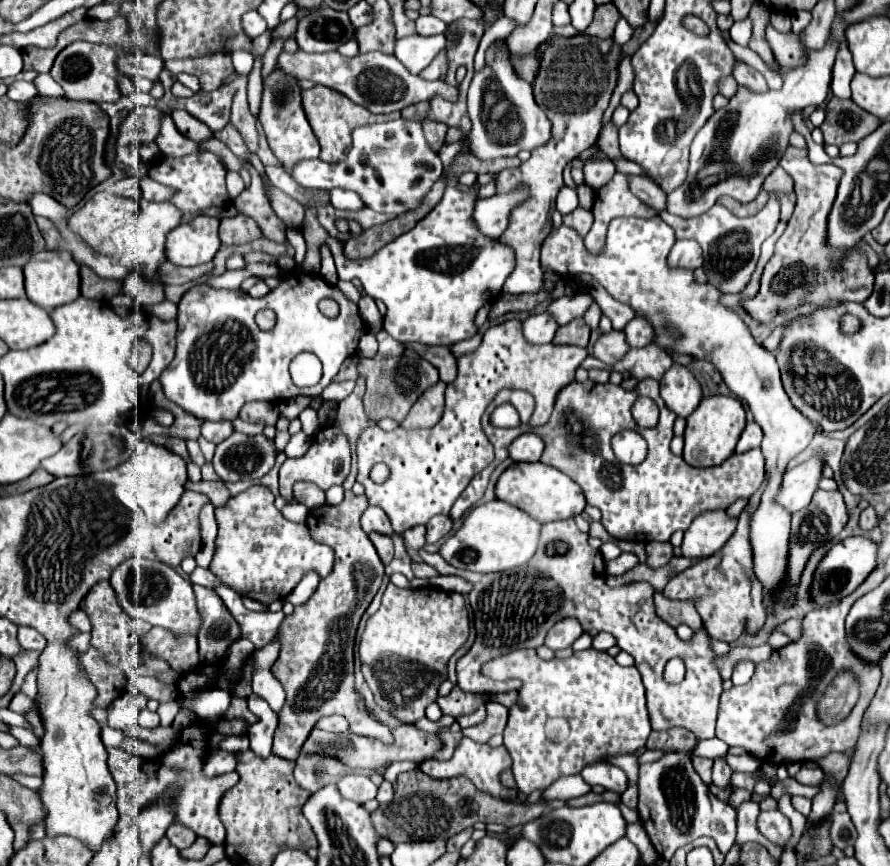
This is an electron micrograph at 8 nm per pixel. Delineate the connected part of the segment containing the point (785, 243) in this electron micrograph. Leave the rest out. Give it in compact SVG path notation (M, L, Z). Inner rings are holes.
M792 146L782 156L780 166L794 178L798 202L784 234L776 242L774 256L764 268L760 292L752 300L746 300L744 308L758 322L768 322L780 310L796 308L806 302L814 306L840 304L848 300L864 302L874 288L874 270L868 266L868 258L862 244L854 248L834 248L828 244L828 216L836 200L838 184L842 180L844 170L834 164L814 166L810 164L806 152L800 152ZM774 284L782 284L782 294L772 290Z

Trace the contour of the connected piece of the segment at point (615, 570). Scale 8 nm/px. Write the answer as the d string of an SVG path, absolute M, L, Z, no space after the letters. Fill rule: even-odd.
M622 552L616 560L608 560L606 562L606 572L608 574L624 574L628 570L632 570L638 564L638 556L632 552Z

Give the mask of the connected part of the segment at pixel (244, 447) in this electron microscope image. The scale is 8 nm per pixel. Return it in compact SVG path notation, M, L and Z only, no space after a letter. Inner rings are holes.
M232 432L216 446L214 470L224 482L260 480L274 466L274 444L262 434L246 436Z

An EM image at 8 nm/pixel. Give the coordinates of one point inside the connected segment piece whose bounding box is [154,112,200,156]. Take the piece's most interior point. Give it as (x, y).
(170, 141)

